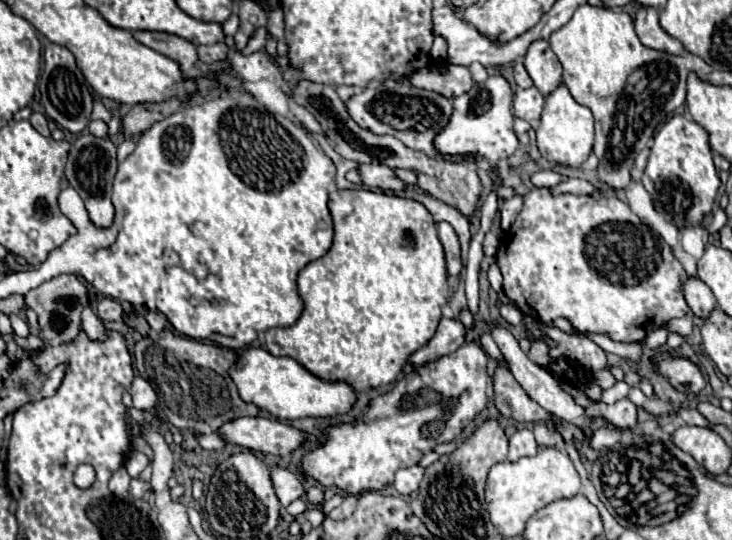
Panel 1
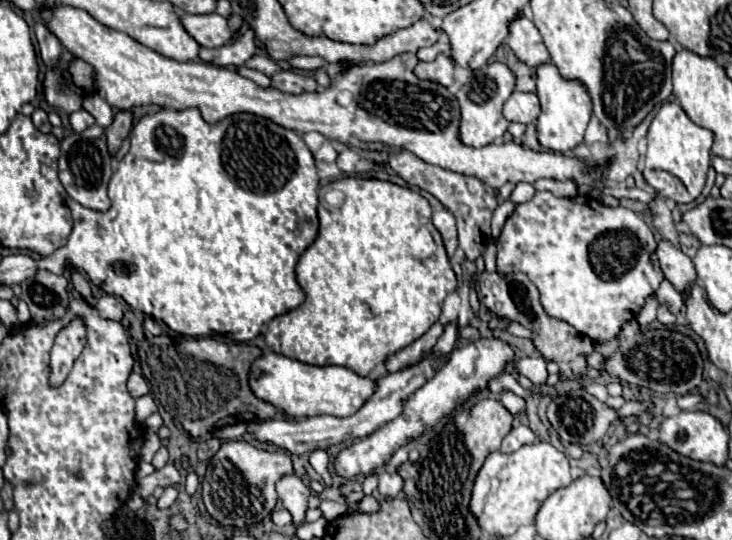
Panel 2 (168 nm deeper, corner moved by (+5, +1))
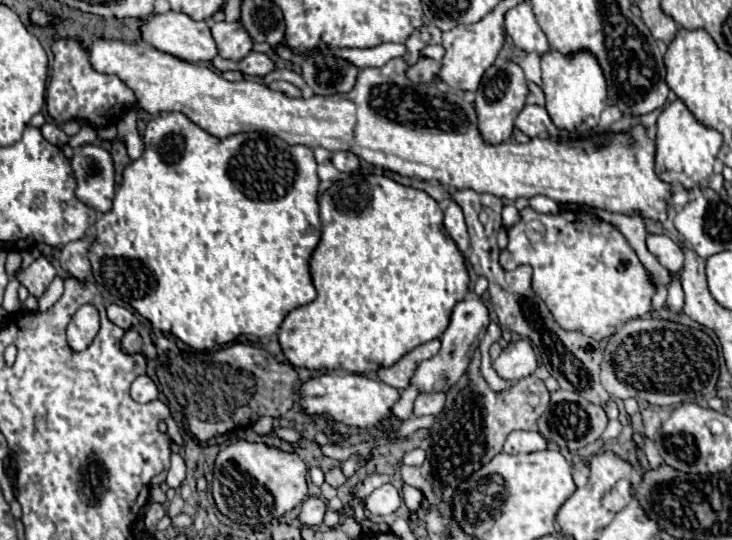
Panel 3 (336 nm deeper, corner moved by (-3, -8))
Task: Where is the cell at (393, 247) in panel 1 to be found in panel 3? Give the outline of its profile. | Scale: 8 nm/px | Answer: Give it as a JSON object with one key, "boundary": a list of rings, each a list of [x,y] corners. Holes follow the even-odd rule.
{"boundary":[[[352,174],[346,180],[334,182],[320,198],[320,220],[322,220],[322,238],[312,254],[310,260],[310,274],[314,288],[318,292],[318,298],[306,306],[300,306],[292,310],[282,326],[280,326],[280,346],[284,356],[290,360],[292,366],[308,368],[308,370],[344,370],[344,372],[354,372],[354,374],[374,374],[378,368],[388,368],[394,366],[408,350],[414,350],[420,344],[426,344],[434,338],[440,338],[442,332],[448,328],[448,318],[452,314],[452,308],[456,302],[464,300],[468,294],[468,270],[464,264],[464,256],[460,254],[458,246],[452,242],[448,234],[444,234],[442,228],[442,210],[436,204],[434,198],[430,198],[426,192],[402,186],[386,176],[374,176],[374,174]]]}

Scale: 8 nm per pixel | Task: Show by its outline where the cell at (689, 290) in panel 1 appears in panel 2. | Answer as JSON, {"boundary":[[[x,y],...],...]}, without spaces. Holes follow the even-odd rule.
{"boundary":[[[660,239],[658,247],[656,247],[656,257],[658,257],[658,265],[664,273],[664,277],[680,291],[686,293],[690,289],[690,285],[698,279],[696,277],[696,269],[690,261],[690,257],[686,257],[676,245],[672,245],[668,239]]]}

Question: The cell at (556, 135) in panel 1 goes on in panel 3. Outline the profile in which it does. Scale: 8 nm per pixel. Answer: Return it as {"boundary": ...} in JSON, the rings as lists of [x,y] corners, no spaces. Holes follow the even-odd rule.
{"boundary":[[[550,50],[542,56],[542,90],[546,94],[546,110],[558,130],[592,130],[598,126],[598,118],[606,108],[606,82],[600,66],[596,66],[596,58],[592,54],[576,54],[576,58],[564,58]]]}

